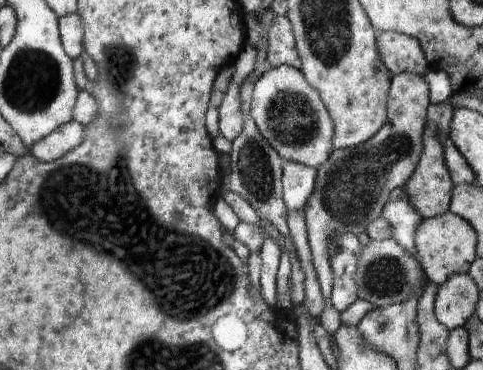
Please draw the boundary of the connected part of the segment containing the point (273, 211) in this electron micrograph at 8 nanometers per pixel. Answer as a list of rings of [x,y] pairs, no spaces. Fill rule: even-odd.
[[[248,76],[247,79],[242,81],[240,87],[240,108],[244,116],[244,124],[242,130],[232,141],[232,150],[229,153],[231,174],[229,175],[229,181],[223,181],[223,190],[231,190],[241,195],[246,202],[251,204],[251,207],[255,209],[259,217],[267,219],[268,222],[271,222],[279,229],[280,234],[285,240],[286,248],[289,250],[292,263],[290,282],[293,283],[293,294],[292,297],[290,295],[290,298],[294,307],[296,303],[302,303],[305,299],[304,281],[306,275],[297,257],[295,244],[288,228],[289,211],[282,196],[282,169],[285,160],[271,147],[267,139],[263,137],[250,112],[255,82],[255,80],[252,80]]]

